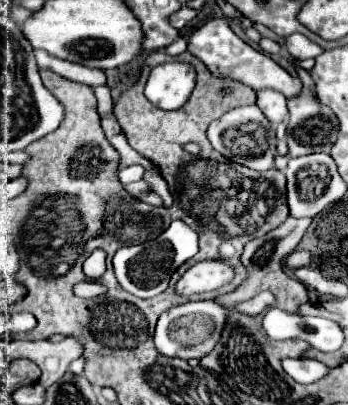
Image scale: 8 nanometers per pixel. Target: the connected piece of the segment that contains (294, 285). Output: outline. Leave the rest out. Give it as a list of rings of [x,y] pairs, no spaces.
[[[289,217],[283,225],[279,225],[277,229],[273,229],[271,233],[265,233],[263,237],[249,241],[249,243],[245,245],[245,251],[243,251],[243,257],[241,257],[243,265],[245,265],[247,271],[249,271],[247,281],[245,281],[241,287],[237,287],[233,293],[217,297],[217,301],[223,303],[223,305],[235,305],[235,303],[241,303],[241,301],[245,301],[245,299],[255,297],[255,295],[261,293],[261,291],[269,291],[269,289],[271,289],[271,293],[275,293],[277,299],[289,299],[289,309],[299,309],[303,303],[307,303],[307,301],[309,301],[309,297],[307,297],[307,287],[305,287],[301,281],[291,279],[291,277],[283,271],[283,259],[285,259],[289,253],[295,251],[295,247],[299,245],[299,241],[301,241],[301,237],[303,237],[303,233],[307,231],[309,225],[311,225],[311,219],[293,219],[293,217]]]

